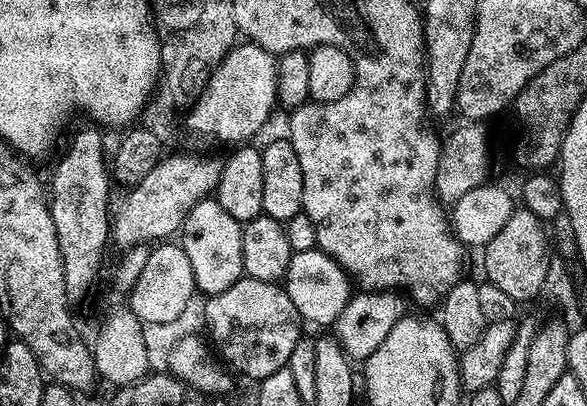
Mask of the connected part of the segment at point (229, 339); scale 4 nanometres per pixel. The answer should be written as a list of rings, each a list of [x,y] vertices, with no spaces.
[[[245,276],[236,281],[225,292],[211,295],[205,302],[207,304],[204,310],[211,336],[209,336],[209,339],[215,351],[222,354],[221,359],[233,371],[236,369],[242,375],[252,378],[254,382],[259,382],[287,365],[290,354],[294,350],[294,345],[302,336],[302,330],[300,330],[302,319],[296,310],[296,306],[290,300],[287,290],[281,285],[254,280]]]

